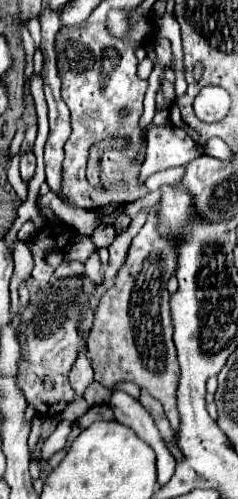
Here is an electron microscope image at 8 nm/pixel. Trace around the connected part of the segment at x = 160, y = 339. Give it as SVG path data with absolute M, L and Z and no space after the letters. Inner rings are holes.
M148 213L146 225L132 239L126 263L118 271L114 285L102 297L94 327L88 337L88 351L92 359L94 379L106 389L114 389L116 383L132 381L138 387L152 393L164 407L168 421L178 431L176 387L180 379L180 367L176 359L176 347L172 341L172 317L170 317L170 293L166 283L176 275L176 249L178 239L164 237L156 231L158 215Z

